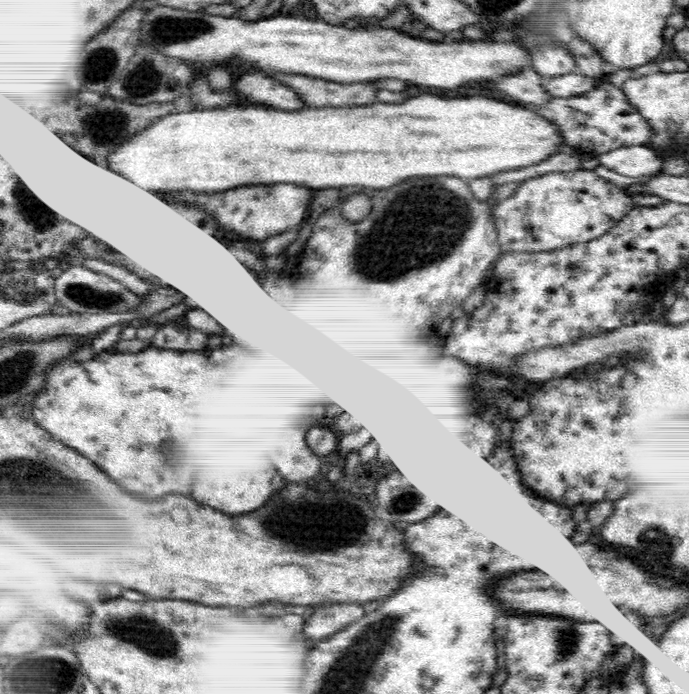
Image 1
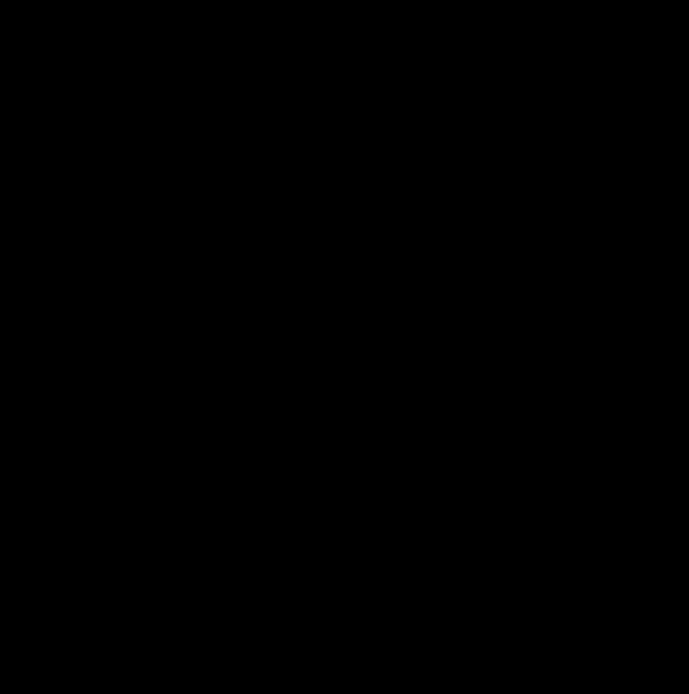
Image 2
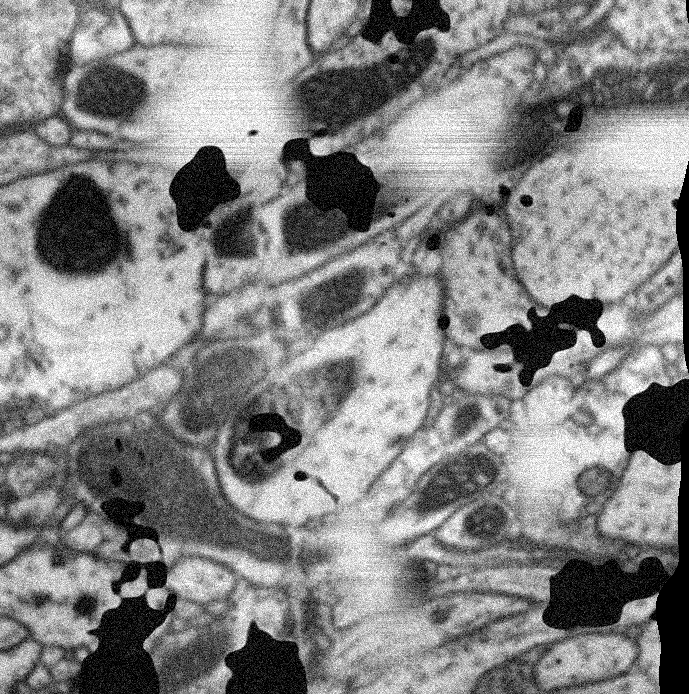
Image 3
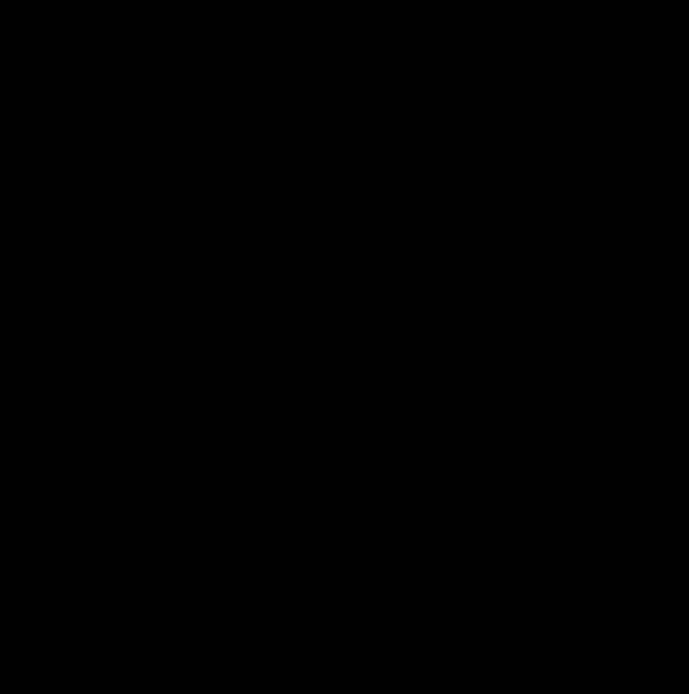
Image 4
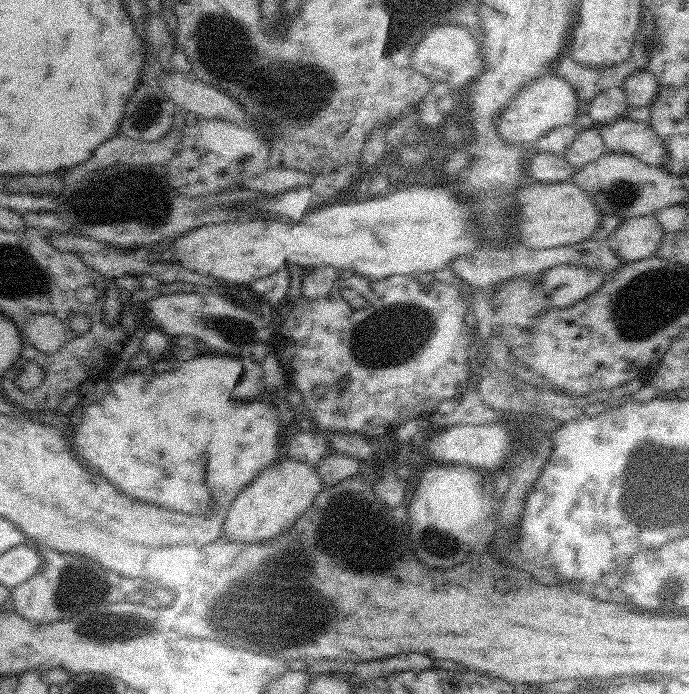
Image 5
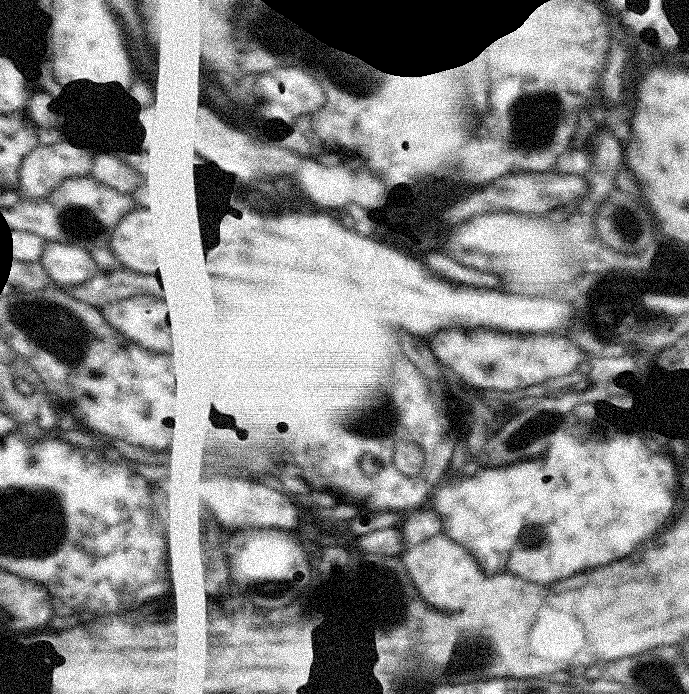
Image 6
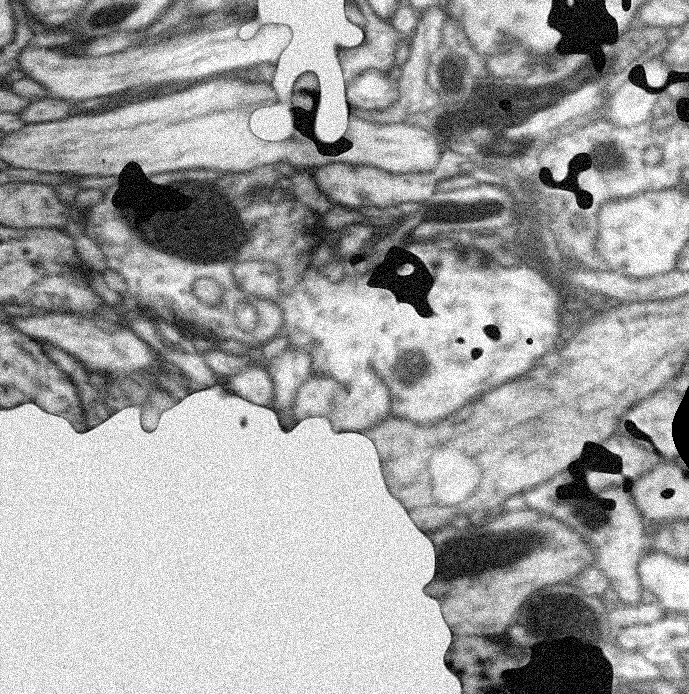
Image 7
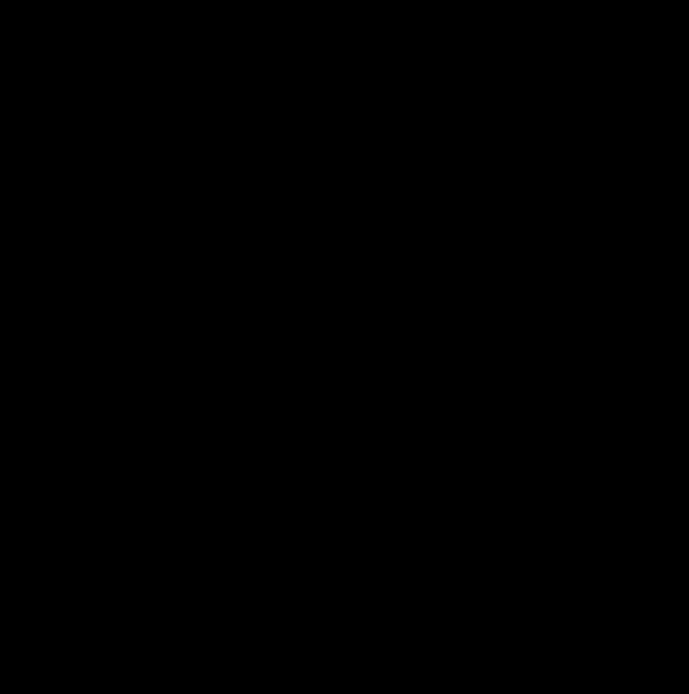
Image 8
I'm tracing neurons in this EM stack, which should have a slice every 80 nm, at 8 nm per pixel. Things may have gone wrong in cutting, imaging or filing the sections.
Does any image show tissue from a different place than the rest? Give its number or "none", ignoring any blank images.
3

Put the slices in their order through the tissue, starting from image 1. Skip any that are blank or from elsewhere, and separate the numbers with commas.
1, 7, 6, 5

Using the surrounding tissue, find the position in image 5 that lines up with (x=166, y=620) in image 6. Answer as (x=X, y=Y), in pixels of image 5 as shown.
(x=511, y=585)

